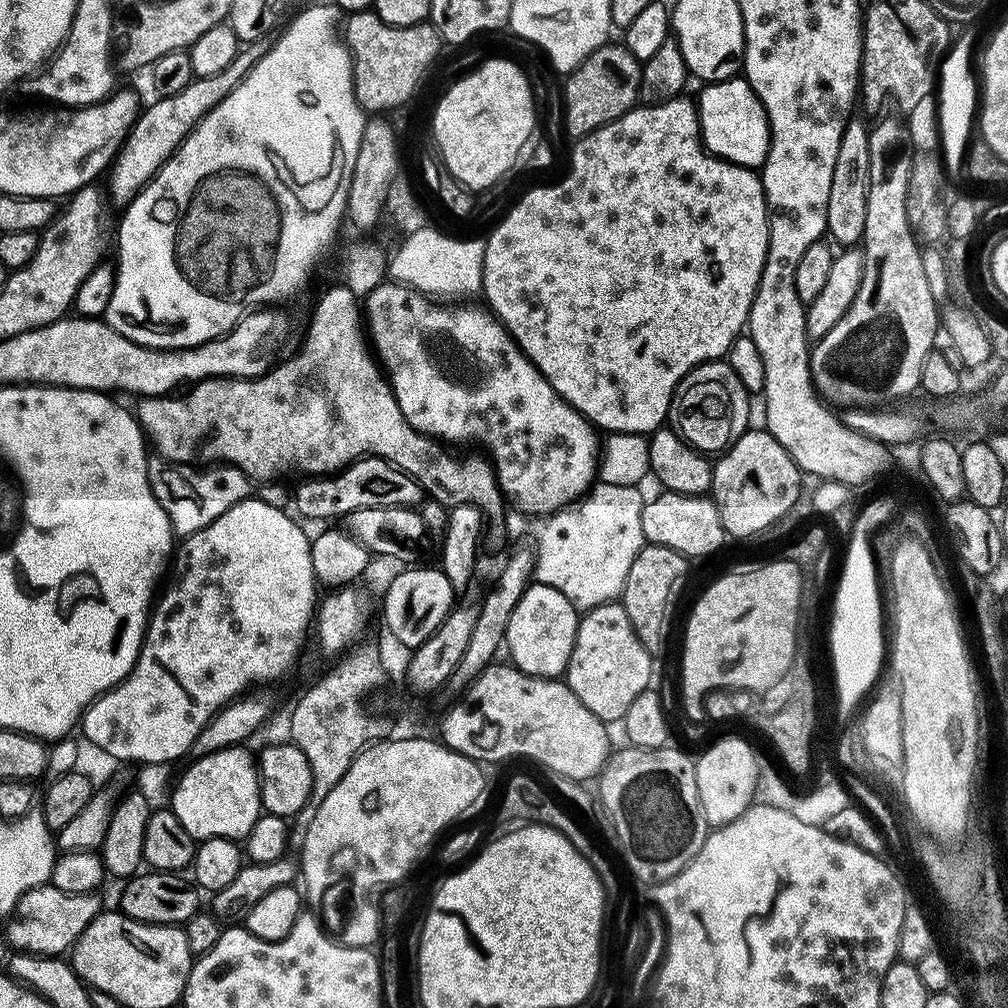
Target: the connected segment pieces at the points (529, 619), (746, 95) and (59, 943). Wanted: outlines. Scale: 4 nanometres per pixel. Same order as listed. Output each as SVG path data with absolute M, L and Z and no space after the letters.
M533 583L510 618L506 652L512 655L511 663L528 676L538 676L541 680L560 680L576 655L581 619L578 609L565 596L558 594L558 590Z
M737 78L721 84L709 84L698 96L700 135L712 155L729 164L753 170L763 169L772 150L772 127L768 112L747 79Z
M55 886L35 888L27 892L18 902L15 912L11 913L6 930L9 945L17 953L30 956L60 958L71 953L76 943L90 926L102 915L99 895L70 894Z

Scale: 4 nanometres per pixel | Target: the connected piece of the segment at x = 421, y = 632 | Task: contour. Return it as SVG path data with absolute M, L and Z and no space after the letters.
M439 567L400 570L392 580L388 593L384 596L384 624L388 632L407 650L421 648L446 622L453 608L457 607L458 597L449 578Z

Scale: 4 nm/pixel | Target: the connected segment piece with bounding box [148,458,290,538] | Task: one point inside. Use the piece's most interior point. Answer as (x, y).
(194, 498)

